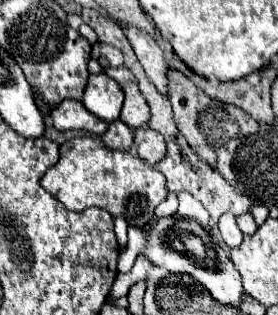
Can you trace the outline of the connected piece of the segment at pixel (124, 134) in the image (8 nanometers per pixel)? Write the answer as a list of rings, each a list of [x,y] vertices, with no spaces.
[[[114,121],[114,123],[110,123],[108,131],[102,135],[102,141],[104,141],[106,147],[110,147],[110,149],[130,151],[132,131],[130,131],[130,127],[124,125],[122,121]]]

